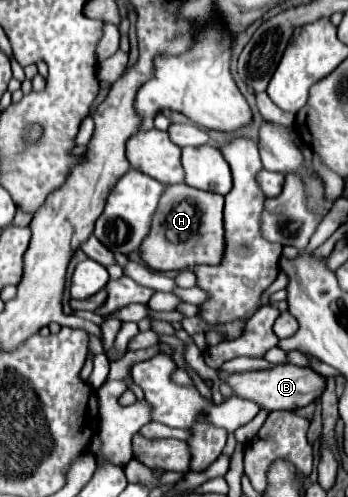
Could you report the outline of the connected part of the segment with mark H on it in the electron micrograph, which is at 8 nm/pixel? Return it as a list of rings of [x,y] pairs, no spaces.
[[[185,183],[169,185],[139,251],[141,259],[155,271],[185,271],[197,265],[219,265],[225,255],[223,195],[193,189]]]

